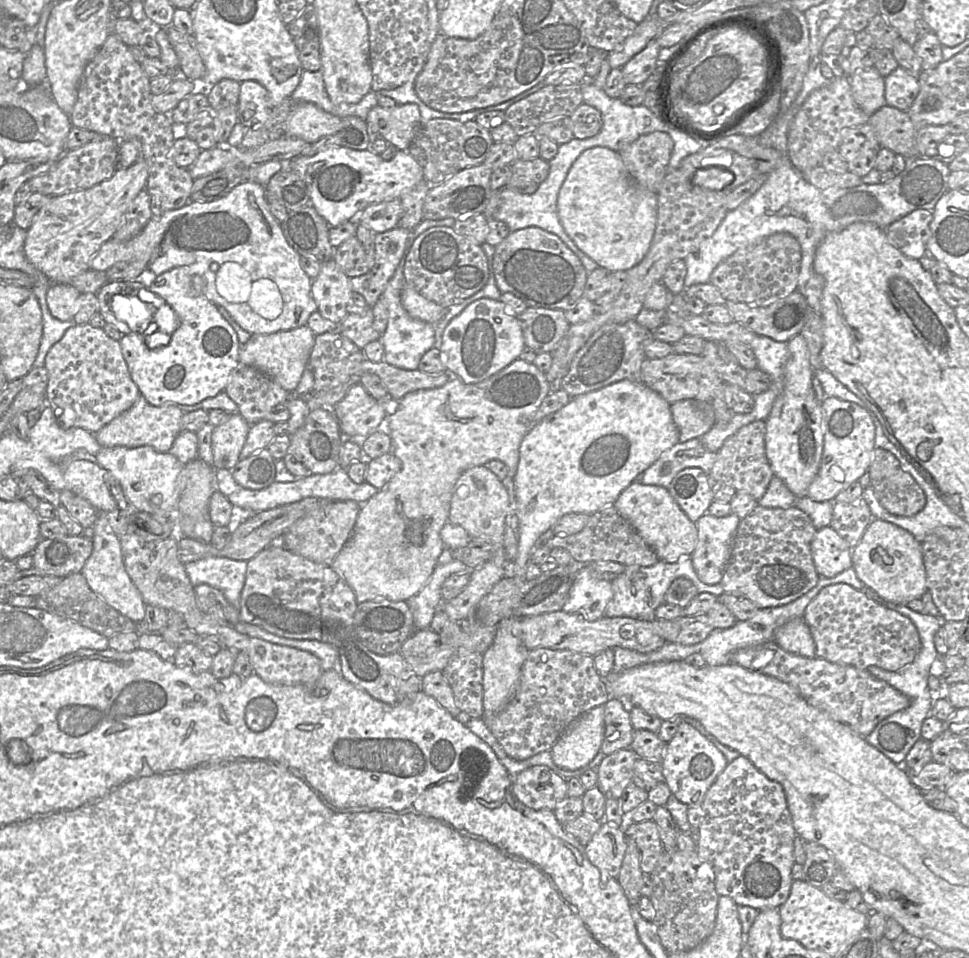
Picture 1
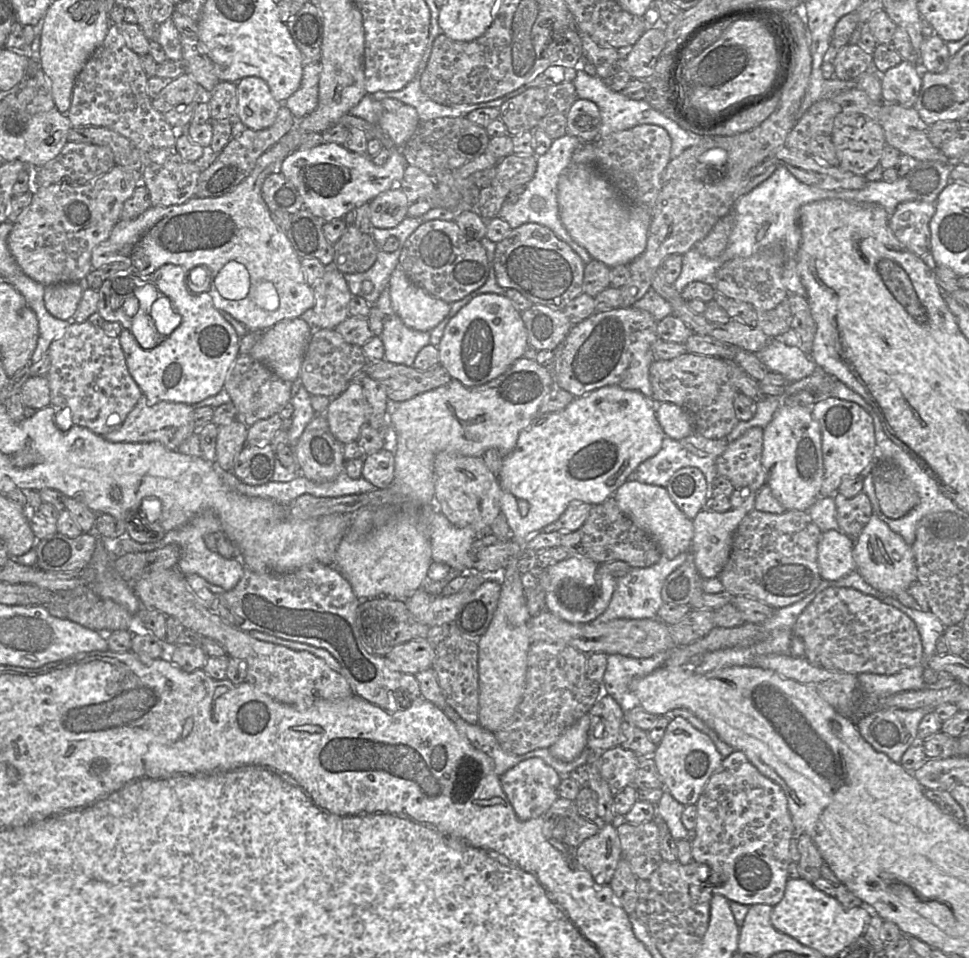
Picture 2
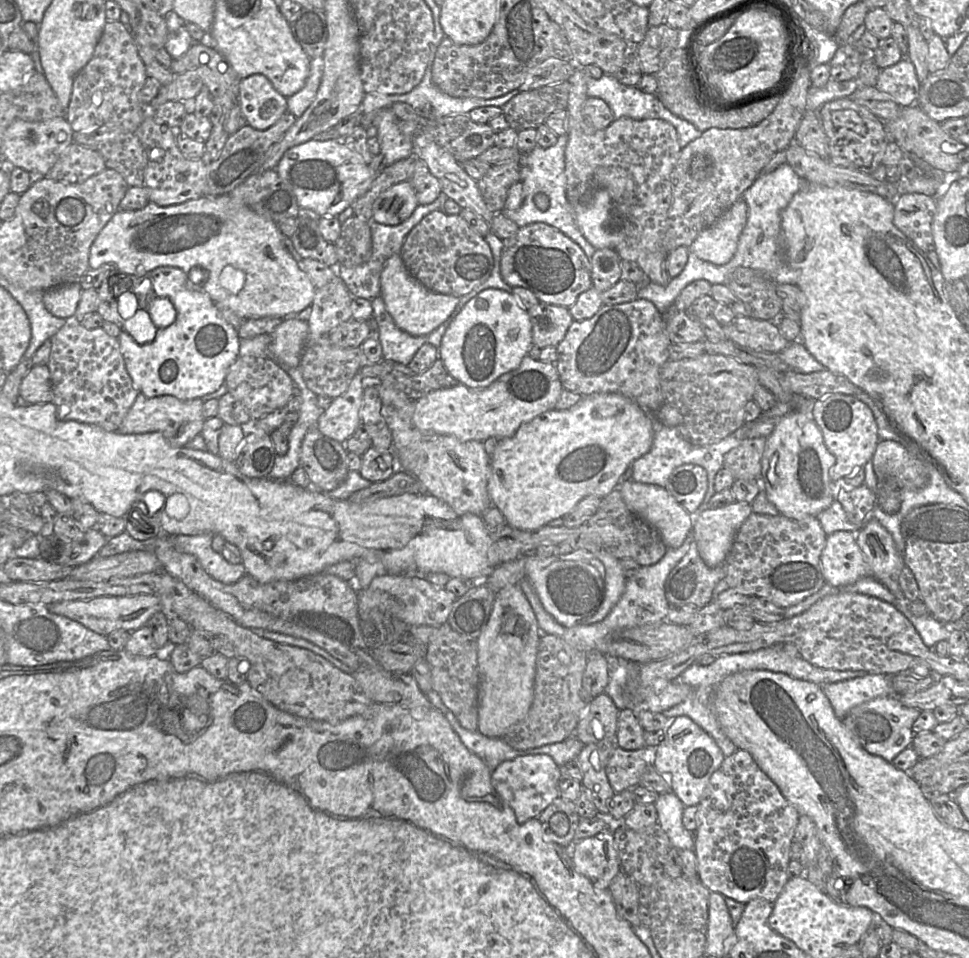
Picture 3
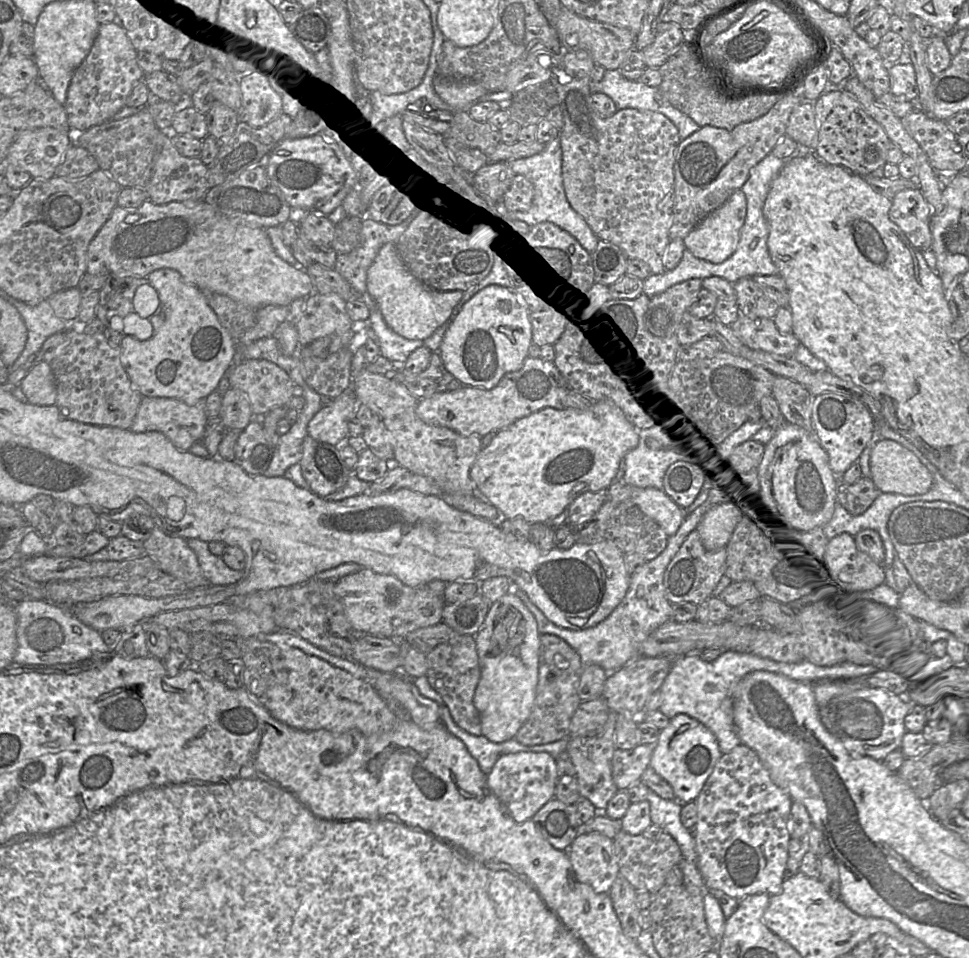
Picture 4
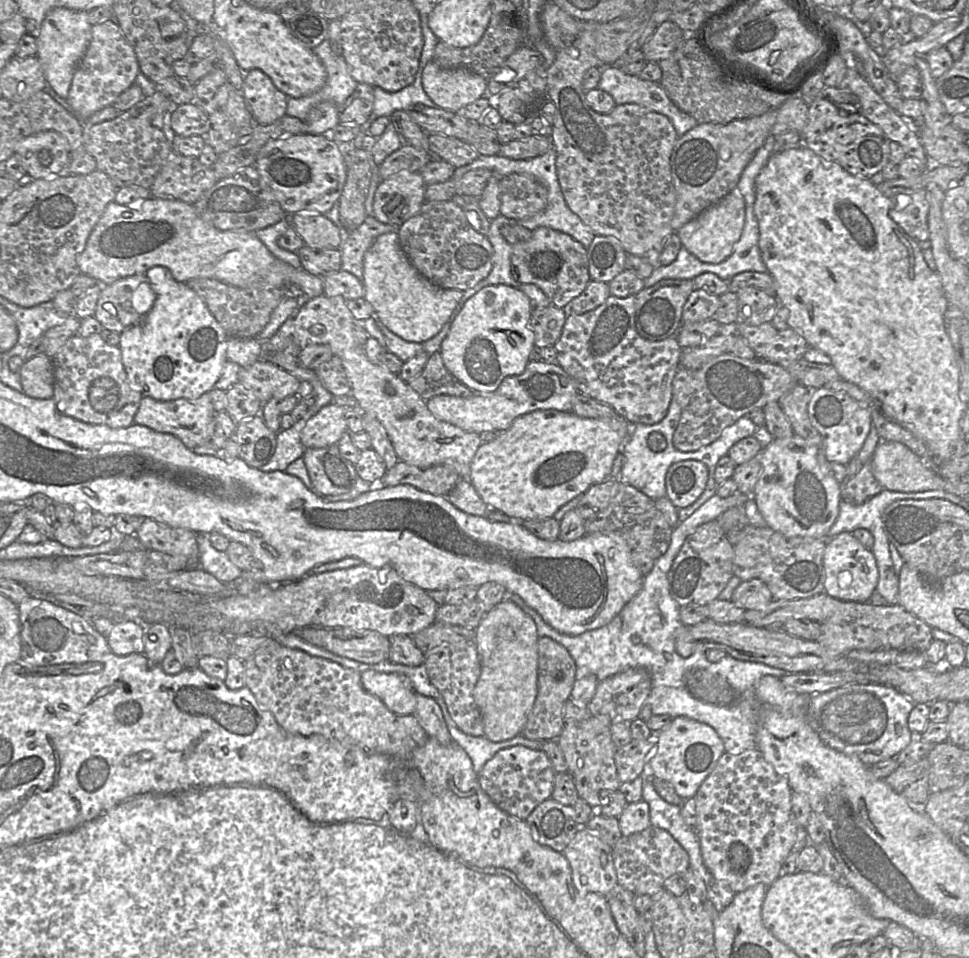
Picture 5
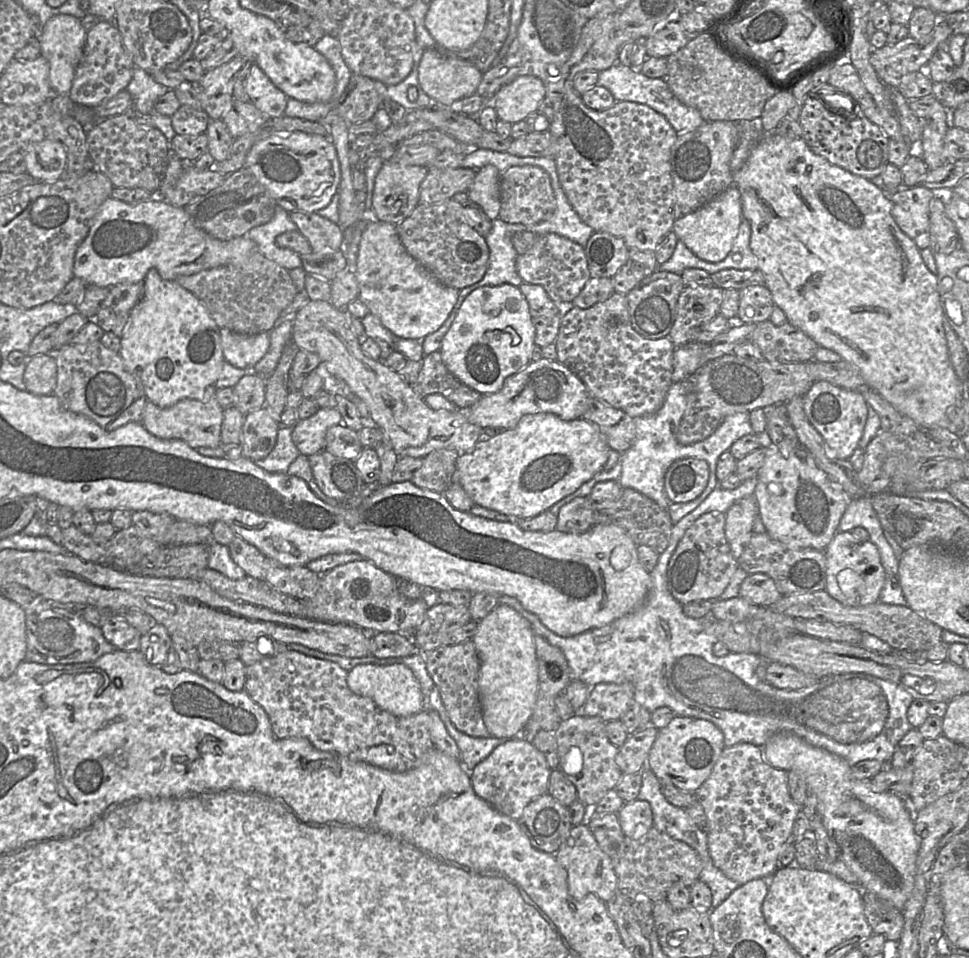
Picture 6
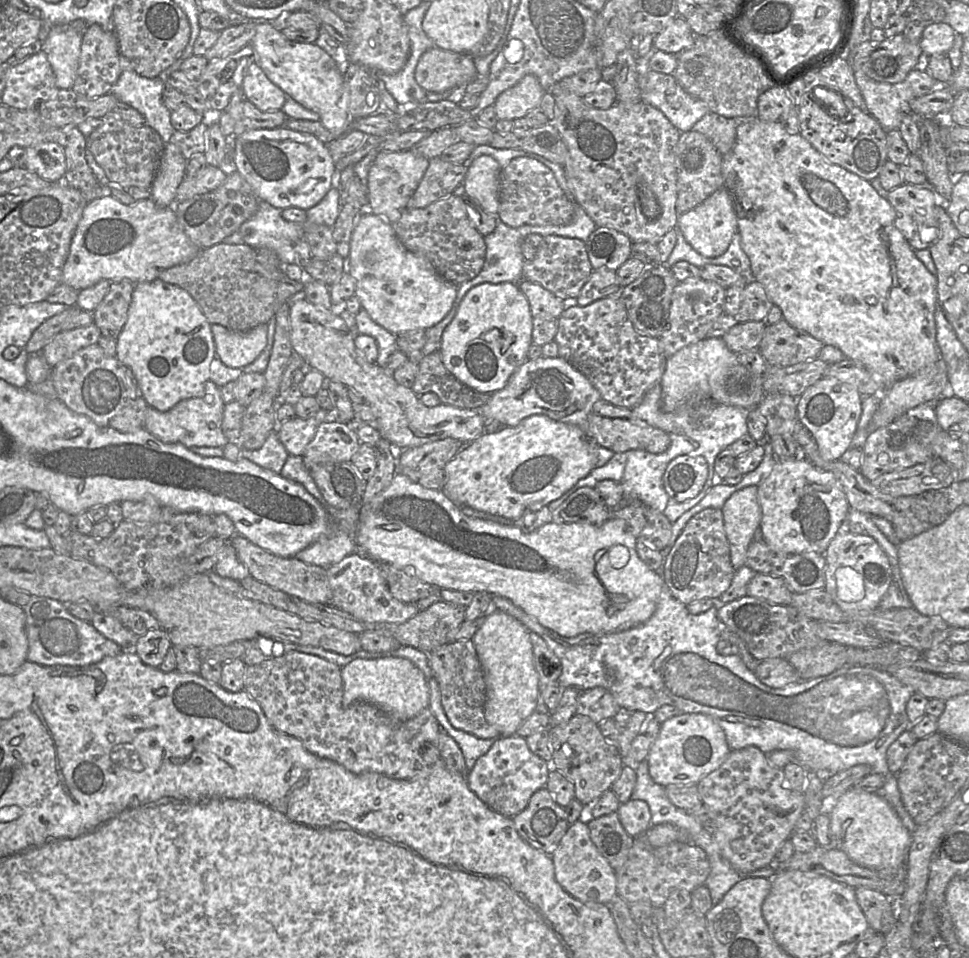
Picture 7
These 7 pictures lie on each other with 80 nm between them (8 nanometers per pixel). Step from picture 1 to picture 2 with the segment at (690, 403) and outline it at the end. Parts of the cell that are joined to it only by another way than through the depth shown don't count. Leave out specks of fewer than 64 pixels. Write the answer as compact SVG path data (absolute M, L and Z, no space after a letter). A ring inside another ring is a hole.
M657 403L656 417L663 431L674 440L694 433L694 421L689 412L673 403Z

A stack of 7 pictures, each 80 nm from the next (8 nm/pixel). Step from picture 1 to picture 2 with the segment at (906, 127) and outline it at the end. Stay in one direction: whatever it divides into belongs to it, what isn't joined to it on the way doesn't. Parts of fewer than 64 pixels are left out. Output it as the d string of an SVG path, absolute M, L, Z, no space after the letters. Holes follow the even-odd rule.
M882 102L878 122L883 128L886 145L902 154L917 161L951 162L940 148L932 145L928 137L929 126L922 121L914 107Z

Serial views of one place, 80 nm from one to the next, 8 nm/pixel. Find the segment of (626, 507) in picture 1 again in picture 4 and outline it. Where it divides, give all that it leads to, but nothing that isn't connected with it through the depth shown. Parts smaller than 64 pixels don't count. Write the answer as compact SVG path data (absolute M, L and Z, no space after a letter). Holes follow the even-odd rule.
M633 487L632 497L639 508L655 520L668 537L675 535L686 518L685 510L674 503L663 490Z

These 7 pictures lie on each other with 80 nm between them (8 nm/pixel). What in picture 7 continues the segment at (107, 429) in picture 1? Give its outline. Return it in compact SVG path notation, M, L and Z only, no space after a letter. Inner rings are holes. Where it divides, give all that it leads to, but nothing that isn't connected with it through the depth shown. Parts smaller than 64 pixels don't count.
M208 380L203 397L189 398L180 401L168 411L159 411L148 405L146 410L145 429L166 443L181 443L192 447L221 447L229 443L222 430L225 403L221 396L221 387Z

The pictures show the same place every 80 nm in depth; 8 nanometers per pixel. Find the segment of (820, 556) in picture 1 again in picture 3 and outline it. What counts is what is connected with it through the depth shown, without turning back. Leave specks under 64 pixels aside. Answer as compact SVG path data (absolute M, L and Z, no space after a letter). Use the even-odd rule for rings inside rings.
M836 531L827 536L820 564L825 583L834 587L871 577L855 535L849 531Z

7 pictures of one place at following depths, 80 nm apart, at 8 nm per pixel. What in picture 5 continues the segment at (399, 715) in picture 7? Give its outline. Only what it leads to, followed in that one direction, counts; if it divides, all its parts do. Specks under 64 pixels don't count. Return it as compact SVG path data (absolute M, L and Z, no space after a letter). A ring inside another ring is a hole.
M365 670L360 675L363 688L378 697L392 712L410 715L416 709L416 692L408 678L399 673Z

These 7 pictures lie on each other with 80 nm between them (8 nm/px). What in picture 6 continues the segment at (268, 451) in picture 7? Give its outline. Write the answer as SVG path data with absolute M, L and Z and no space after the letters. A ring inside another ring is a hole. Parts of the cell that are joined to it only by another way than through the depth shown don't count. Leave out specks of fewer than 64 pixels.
M280 426L273 450L267 457L255 463L268 472L286 473L289 465L299 455L300 452L292 440L292 427Z

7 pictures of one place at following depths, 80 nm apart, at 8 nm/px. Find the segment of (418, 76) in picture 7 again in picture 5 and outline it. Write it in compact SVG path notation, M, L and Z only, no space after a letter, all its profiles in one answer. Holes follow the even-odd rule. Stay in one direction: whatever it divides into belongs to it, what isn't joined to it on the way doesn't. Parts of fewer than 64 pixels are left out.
M434 60L428 62L422 71L422 86L429 98L439 107L454 113L461 113L470 103L486 95L487 80L463 68L444 69Z

